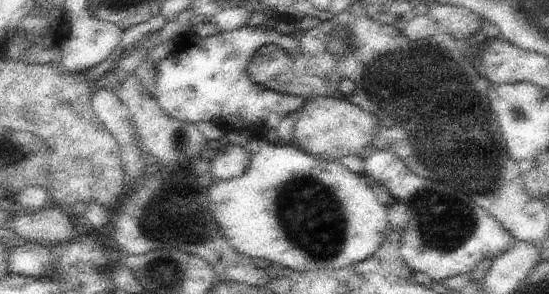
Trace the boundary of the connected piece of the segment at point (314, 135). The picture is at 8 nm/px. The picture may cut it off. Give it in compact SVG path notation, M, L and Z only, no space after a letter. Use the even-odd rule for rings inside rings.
M314 97L303 104L296 122L293 142L299 149L326 160L340 161L345 156L362 155L378 134L378 118L343 98Z

